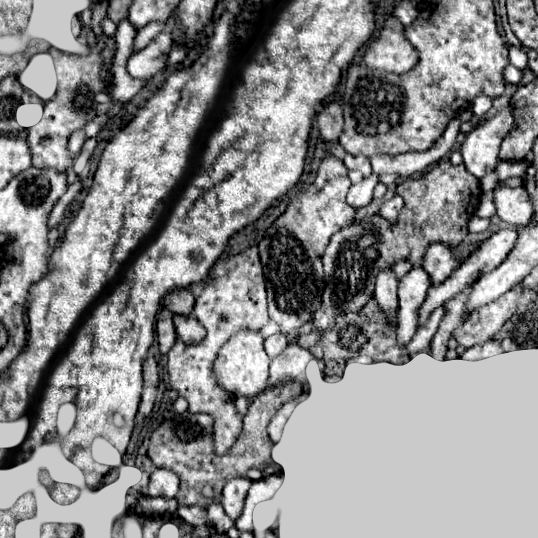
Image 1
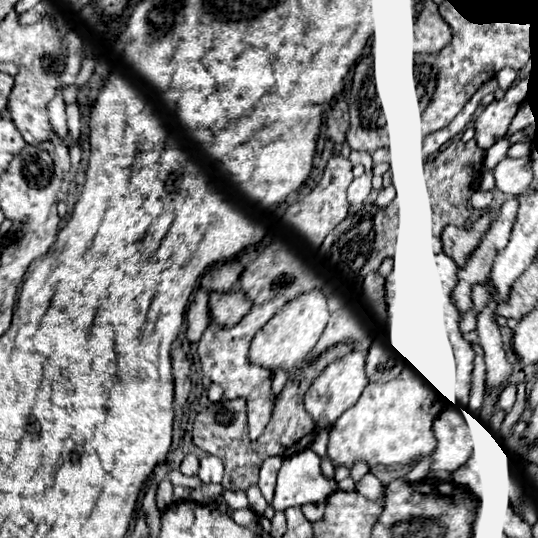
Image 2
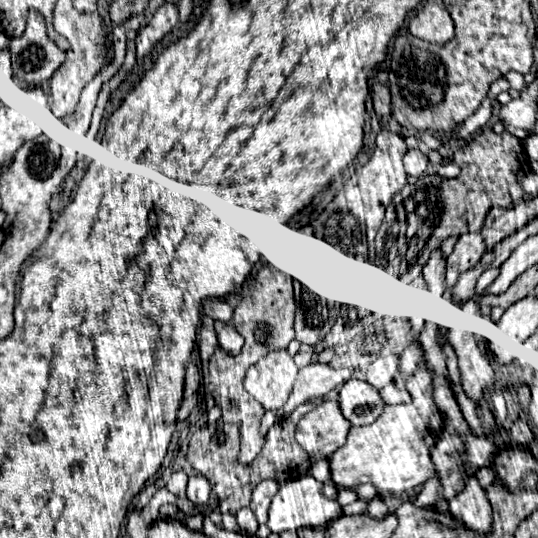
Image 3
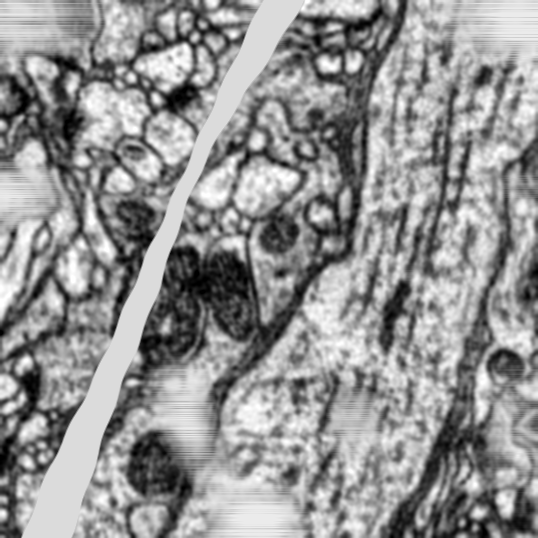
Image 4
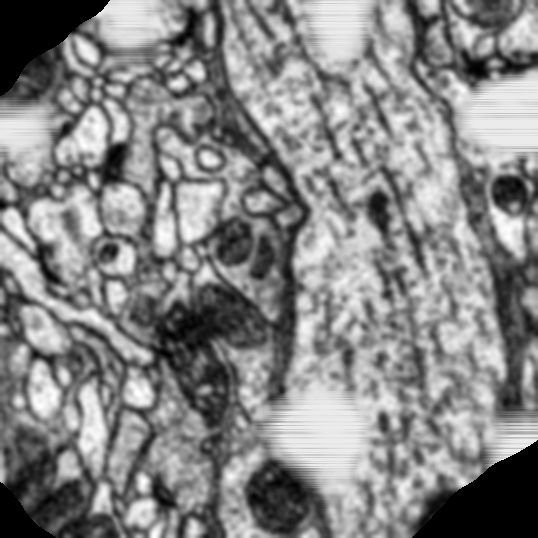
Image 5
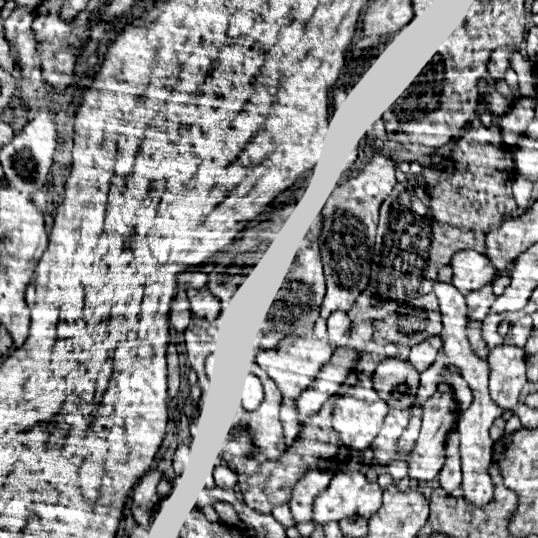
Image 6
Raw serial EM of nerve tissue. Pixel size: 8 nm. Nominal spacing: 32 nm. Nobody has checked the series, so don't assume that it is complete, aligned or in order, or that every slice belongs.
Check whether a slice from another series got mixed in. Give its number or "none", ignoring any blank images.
none

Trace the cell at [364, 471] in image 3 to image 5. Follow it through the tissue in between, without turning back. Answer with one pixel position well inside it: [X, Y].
[64, 255]

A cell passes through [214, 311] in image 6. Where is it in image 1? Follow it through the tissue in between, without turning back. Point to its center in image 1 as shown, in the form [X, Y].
[189, 330]

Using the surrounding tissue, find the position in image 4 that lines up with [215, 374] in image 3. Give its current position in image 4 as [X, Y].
[334, 174]

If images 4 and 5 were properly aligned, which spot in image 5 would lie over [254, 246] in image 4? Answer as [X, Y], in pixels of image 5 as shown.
[222, 265]

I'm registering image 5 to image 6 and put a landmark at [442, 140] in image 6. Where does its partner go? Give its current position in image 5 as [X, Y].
[225, 468]

